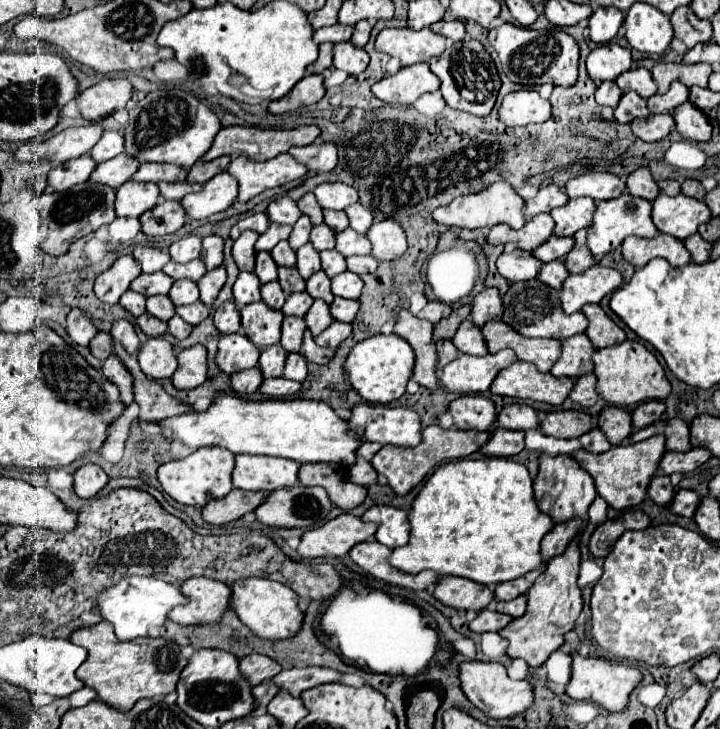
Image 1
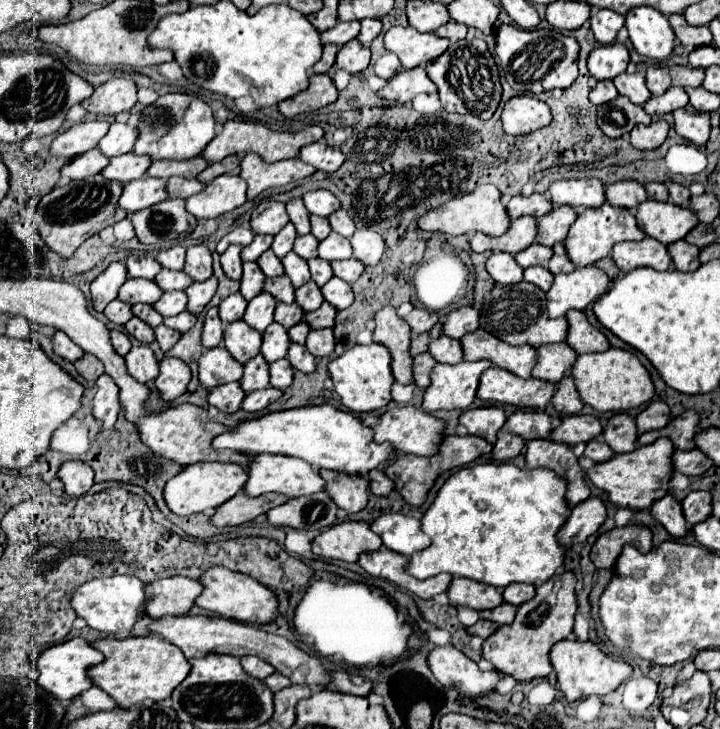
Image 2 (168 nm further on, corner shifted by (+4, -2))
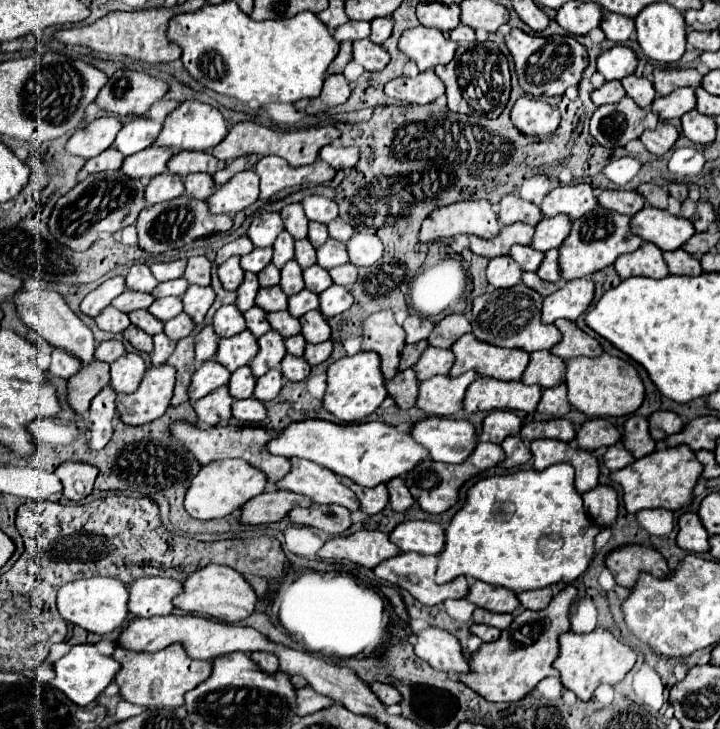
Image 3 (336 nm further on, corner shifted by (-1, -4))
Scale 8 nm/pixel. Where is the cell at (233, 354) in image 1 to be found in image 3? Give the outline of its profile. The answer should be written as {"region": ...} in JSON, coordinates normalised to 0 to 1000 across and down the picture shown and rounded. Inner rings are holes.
{"region":[[[300,494],[283,497],[272,508],[272,513],[267,516],[267,527],[264,527],[264,535],[261,535],[264,549],[267,551],[278,549],[281,543],[297,538],[300,532],[317,527],[317,521],[319,521],[319,508],[311,505],[306,497],[300,497]]]}

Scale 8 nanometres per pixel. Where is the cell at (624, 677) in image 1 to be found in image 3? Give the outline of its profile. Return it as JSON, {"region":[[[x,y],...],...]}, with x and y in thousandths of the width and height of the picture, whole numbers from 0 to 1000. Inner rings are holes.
{"region":[[[828,861],[819,870],[800,870],[800,867],[786,867],[778,872],[778,897],[769,905],[769,916],[778,922],[781,938],[794,947],[806,960],[819,960],[825,947],[833,938],[847,938],[856,941],[864,936],[864,930],[878,919],[883,911],[883,897],[878,889],[861,883],[844,864]]]}

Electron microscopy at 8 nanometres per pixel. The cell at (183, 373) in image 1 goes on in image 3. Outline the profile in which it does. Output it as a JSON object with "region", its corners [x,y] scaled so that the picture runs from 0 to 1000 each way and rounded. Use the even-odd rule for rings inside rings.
{"region":[[[222,499],[222,502],[206,505],[194,532],[178,540],[164,554],[167,573],[183,584],[203,582],[222,573],[236,557],[236,549],[242,543],[242,527],[244,527],[242,502]]]}

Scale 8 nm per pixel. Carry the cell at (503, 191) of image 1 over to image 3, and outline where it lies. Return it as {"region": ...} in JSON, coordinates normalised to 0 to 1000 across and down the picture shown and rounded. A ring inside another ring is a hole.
{"region":[[[644,274],[617,285],[606,285],[583,313],[586,332],[625,326],[633,321],[661,321],[686,326],[697,316],[689,285],[678,274]]]}

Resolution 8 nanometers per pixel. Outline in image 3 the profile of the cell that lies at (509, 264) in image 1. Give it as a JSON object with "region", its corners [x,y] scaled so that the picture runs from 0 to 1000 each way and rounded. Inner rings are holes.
{"region":[[[692,351],[681,357],[675,368],[675,379],[686,395],[706,395],[706,392],[717,392],[725,384],[725,370],[711,354]]]}

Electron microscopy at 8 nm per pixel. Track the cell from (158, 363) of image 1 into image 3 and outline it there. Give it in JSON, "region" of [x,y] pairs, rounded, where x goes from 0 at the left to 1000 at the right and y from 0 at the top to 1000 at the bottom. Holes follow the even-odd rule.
{"region":[[[175,483],[153,502],[153,527],[161,538],[189,538],[203,510],[203,499],[192,483]]]}

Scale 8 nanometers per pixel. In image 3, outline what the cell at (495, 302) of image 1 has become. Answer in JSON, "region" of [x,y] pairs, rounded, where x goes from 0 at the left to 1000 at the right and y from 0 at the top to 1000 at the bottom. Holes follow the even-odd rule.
{"region":[[[625,431],[617,439],[606,444],[600,458],[594,461],[594,469],[608,477],[625,477],[639,461],[656,455],[656,444],[644,431]]]}

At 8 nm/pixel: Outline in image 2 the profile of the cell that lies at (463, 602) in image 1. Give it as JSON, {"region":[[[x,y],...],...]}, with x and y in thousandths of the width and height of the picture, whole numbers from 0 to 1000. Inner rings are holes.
{"region":[[[629,793],[621,815],[629,831],[651,831],[657,837],[679,837],[701,826],[696,809],[649,793]]]}

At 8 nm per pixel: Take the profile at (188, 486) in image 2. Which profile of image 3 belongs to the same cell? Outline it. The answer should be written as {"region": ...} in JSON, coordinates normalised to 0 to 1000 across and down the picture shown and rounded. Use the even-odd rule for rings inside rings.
{"region":[[[339,631],[294,634],[294,636],[283,639],[278,645],[278,650],[269,653],[269,658],[256,680],[256,697],[267,711],[275,711],[275,713],[311,711],[319,702],[336,697],[347,683],[367,675],[367,667],[369,667],[367,650]]]}

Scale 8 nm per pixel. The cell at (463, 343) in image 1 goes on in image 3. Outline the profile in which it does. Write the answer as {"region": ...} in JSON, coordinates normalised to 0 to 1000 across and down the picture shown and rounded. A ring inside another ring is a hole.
{"region":[[[597,475],[586,486],[586,491],[578,497],[575,508],[578,508],[583,521],[592,521],[592,519],[600,519],[606,513],[622,513],[628,502],[631,502],[631,486],[628,486],[628,480]]]}

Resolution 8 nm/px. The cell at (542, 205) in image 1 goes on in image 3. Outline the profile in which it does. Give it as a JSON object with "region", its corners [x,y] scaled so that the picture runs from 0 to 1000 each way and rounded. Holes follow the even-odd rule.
{"region":[[[708,266],[694,274],[692,296],[694,296],[697,307],[733,305],[733,307],[744,310],[753,302],[753,288],[742,277],[731,277],[719,266]]]}

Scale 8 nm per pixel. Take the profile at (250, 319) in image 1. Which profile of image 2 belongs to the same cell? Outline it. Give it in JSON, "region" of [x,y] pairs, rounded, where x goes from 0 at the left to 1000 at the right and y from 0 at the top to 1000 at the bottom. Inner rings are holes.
{"region":[[[338,439],[313,444],[310,475],[315,475],[315,483],[321,483],[321,488],[338,499],[363,483],[363,466],[365,458],[346,450],[346,444]]]}

